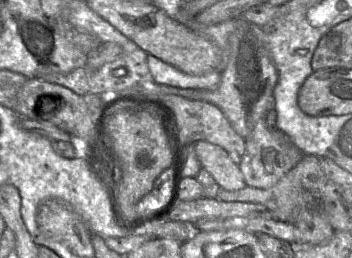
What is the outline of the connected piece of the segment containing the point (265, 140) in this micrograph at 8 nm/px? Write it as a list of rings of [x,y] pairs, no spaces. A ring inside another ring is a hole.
[[[265,119],[259,120],[245,138],[245,150],[239,164],[248,186],[266,189],[274,186],[304,157],[304,153],[293,142],[279,141],[268,130]]]

